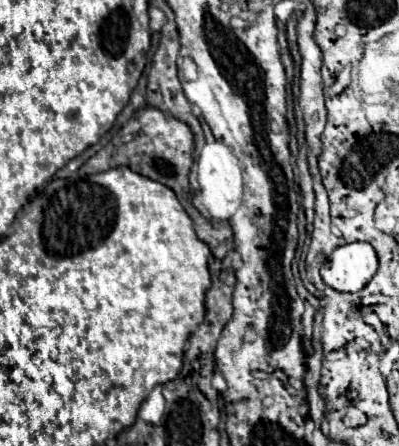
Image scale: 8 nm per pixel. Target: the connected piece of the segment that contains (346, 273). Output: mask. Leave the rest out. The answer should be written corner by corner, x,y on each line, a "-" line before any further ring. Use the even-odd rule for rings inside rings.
347,243
337,247
321,267
321,279
325,285
357,293
377,273
377,255
369,243

